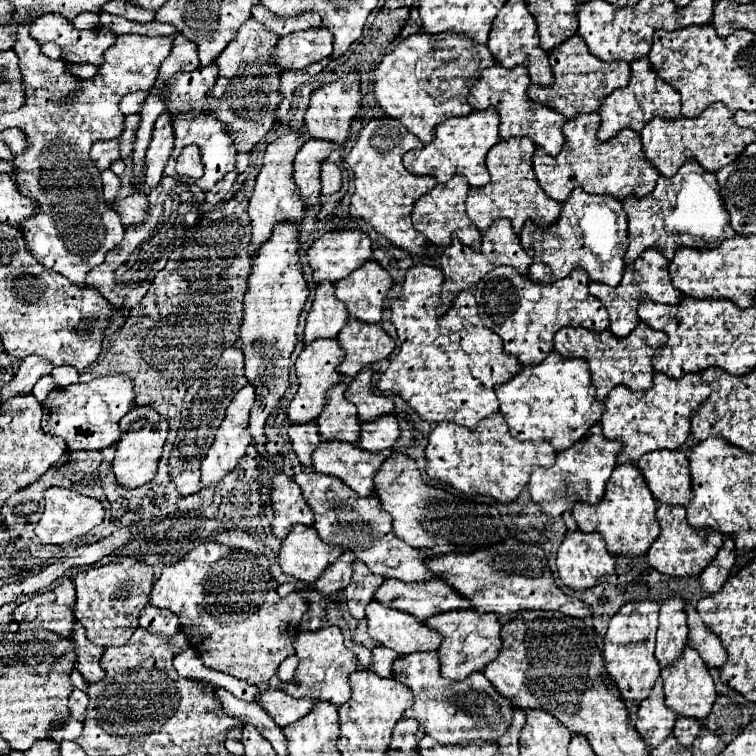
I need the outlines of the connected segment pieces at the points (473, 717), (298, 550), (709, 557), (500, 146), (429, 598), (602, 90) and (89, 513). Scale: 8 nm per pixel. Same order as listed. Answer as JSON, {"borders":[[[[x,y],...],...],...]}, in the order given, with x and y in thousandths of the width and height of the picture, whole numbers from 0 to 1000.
{"borders":[[[[546,864],[528,869],[520,880],[520,896],[536,903],[549,922],[549,933],[536,940],[536,948],[546,948],[562,964],[562,970],[586,985],[602,985],[607,980],[639,978],[657,983],[660,975],[679,956],[679,933],[663,922],[639,890],[626,890],[612,901],[586,898],[581,890],[578,864]]],[[[393,692],[374,713],[366,739],[380,761],[414,771],[454,729],[448,721],[427,718],[411,694]]],[[[874,668],[869,673],[869,689],[874,694],[874,705],[869,716],[861,721],[856,731],[856,742],[864,753],[885,763],[922,763],[948,734],[956,721],[956,708],[943,700],[919,700],[909,694],[906,671]]],[[[689,181],[689,184],[660,187],[644,202],[644,224],[649,237],[642,247],[620,250],[618,258],[618,284],[631,298],[634,306],[647,303],[647,298],[655,290],[673,290],[684,308],[689,308],[697,292],[705,292],[716,303],[724,303],[726,298],[731,298],[731,292],[737,292],[742,271],[737,266],[729,266],[713,247],[705,229],[705,213],[702,213],[705,200],[708,200],[705,187],[700,181]]],[[[509,766],[509,771],[496,782],[493,792],[525,808],[549,813],[557,821],[586,808],[620,803],[620,795],[599,782],[586,766],[570,766],[560,771]]],[[[758,46],[745,60],[734,62],[726,70],[726,83],[729,83],[729,94],[731,94],[734,110],[726,112],[726,115],[702,112],[697,126],[700,126],[702,134],[724,139],[724,142],[734,144],[737,149],[747,152],[750,157],[758,157],[763,149],[792,147],[795,134],[806,123],[832,112],[832,83],[827,83],[827,81],[800,83],[800,81],[790,78],[787,73],[779,70],[774,54],[766,46]]],[[[67,644],[58,653],[58,676],[46,697],[46,706],[60,721],[83,721],[99,710],[112,708],[136,689],[136,668],[126,659],[94,647]]]]}

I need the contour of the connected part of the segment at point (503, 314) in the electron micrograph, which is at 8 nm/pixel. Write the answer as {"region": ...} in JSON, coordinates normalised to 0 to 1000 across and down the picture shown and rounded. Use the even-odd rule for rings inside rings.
{"region":[[[657,353],[649,361],[644,361],[631,377],[628,377],[628,393],[631,393],[631,406],[639,422],[639,430],[655,438],[663,451],[665,451],[665,464],[673,470],[681,470],[689,483],[713,483],[724,467],[731,464],[731,446],[742,433],[774,433],[779,438],[800,438],[806,433],[806,419],[803,409],[782,393],[779,388],[779,366],[769,356],[758,356],[753,366],[745,366],[734,374],[726,377],[713,377],[705,374],[700,366],[687,364],[679,353]]]}

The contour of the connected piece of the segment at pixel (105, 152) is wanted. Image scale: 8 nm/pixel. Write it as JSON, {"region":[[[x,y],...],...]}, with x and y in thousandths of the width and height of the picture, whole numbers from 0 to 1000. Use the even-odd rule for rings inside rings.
{"region":[[[144,184],[144,187],[128,187],[120,194],[120,210],[126,213],[131,226],[139,226],[149,213],[160,210],[157,202],[157,184]]]}

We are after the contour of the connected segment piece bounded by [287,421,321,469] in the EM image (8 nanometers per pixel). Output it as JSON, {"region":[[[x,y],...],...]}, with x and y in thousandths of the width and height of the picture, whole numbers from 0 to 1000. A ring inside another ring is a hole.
{"region":[[[409,557],[409,562],[385,562],[380,575],[382,575],[382,581],[385,581],[388,597],[390,597],[390,602],[396,604],[398,615],[403,615],[403,618],[411,620],[411,615],[414,615],[414,612],[411,612],[411,599],[414,599],[417,591],[425,586],[419,560],[417,560],[417,557]]]}

